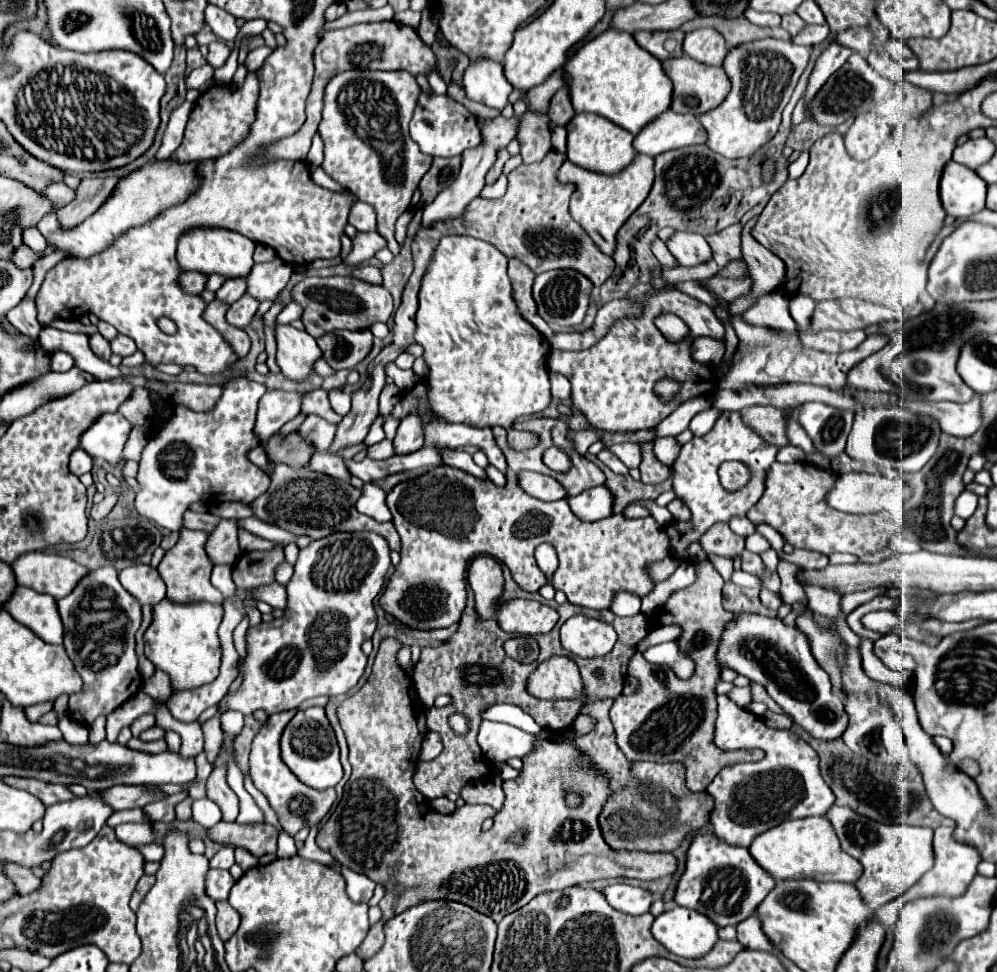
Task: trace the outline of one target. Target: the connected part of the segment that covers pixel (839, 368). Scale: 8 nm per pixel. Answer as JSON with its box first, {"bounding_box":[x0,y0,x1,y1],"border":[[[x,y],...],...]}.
{"bounding_box":[721,316,889,392],"border":[[[741,316],[733,318],[733,326],[737,330],[741,350],[739,350],[735,366],[721,380],[721,388],[733,390],[733,392],[741,392],[751,386],[779,386],[779,384],[791,384],[791,382],[817,384],[829,390],[841,390],[845,386],[845,378],[853,362],[865,360],[867,356],[879,352],[889,342],[889,336],[873,334],[873,336],[867,336],[865,342],[853,350],[839,352],[839,354],[827,354],[827,352],[803,348],[799,344],[797,332],[793,332],[791,338],[781,338],[781,334],[769,334],[769,330],[761,330],[759,326],[747,326]]]}

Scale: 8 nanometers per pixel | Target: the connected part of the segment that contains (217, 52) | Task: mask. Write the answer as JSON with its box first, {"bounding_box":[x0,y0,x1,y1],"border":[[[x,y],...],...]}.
{"bounding_box":[207,42,229,68],"border":[[[211,42],[211,44],[209,44],[207,62],[209,62],[213,68],[223,66],[227,58],[229,58],[229,48],[227,48],[225,42]]]}

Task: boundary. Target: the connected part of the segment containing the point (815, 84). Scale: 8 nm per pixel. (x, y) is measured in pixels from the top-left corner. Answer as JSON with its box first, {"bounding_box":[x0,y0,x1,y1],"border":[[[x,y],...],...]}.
{"bounding_box":[805,42,853,120],"border":[[[831,42],[831,46],[825,50],[825,54],[821,54],[821,58],[817,60],[817,64],[815,64],[815,68],[809,76],[809,86],[805,90],[805,118],[807,120],[811,120],[811,114],[807,110],[809,102],[815,98],[817,90],[821,90],[821,86],[827,82],[827,78],[847,62],[847,58],[851,54],[853,54],[851,50],[845,50],[843,46],[837,46],[837,42]]]}

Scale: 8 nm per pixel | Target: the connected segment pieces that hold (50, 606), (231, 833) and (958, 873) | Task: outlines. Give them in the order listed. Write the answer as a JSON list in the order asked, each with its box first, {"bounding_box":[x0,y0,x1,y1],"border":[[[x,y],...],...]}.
[{"bounding_box":[3,586,63,644],"border":[[[15,586],[11,598],[3,604],[17,622],[33,630],[49,644],[63,644],[63,626],[57,604],[49,594],[37,594],[25,586]]]},{"bounding_box":[207,822,277,858],"border":[[[219,822],[207,830],[207,838],[233,848],[243,848],[255,858],[275,854],[277,850],[277,830],[271,824],[241,826],[237,822]]]},{"bounding_box":[903,826,981,904],"border":[[[941,826],[935,830],[933,838],[933,854],[935,854],[935,864],[933,868],[911,888],[903,894],[903,904],[915,898],[925,898],[925,896],[959,896],[961,892],[967,890],[969,882],[977,874],[977,864],[981,862],[981,856],[973,846],[961,844],[953,840],[953,828]]]}]

